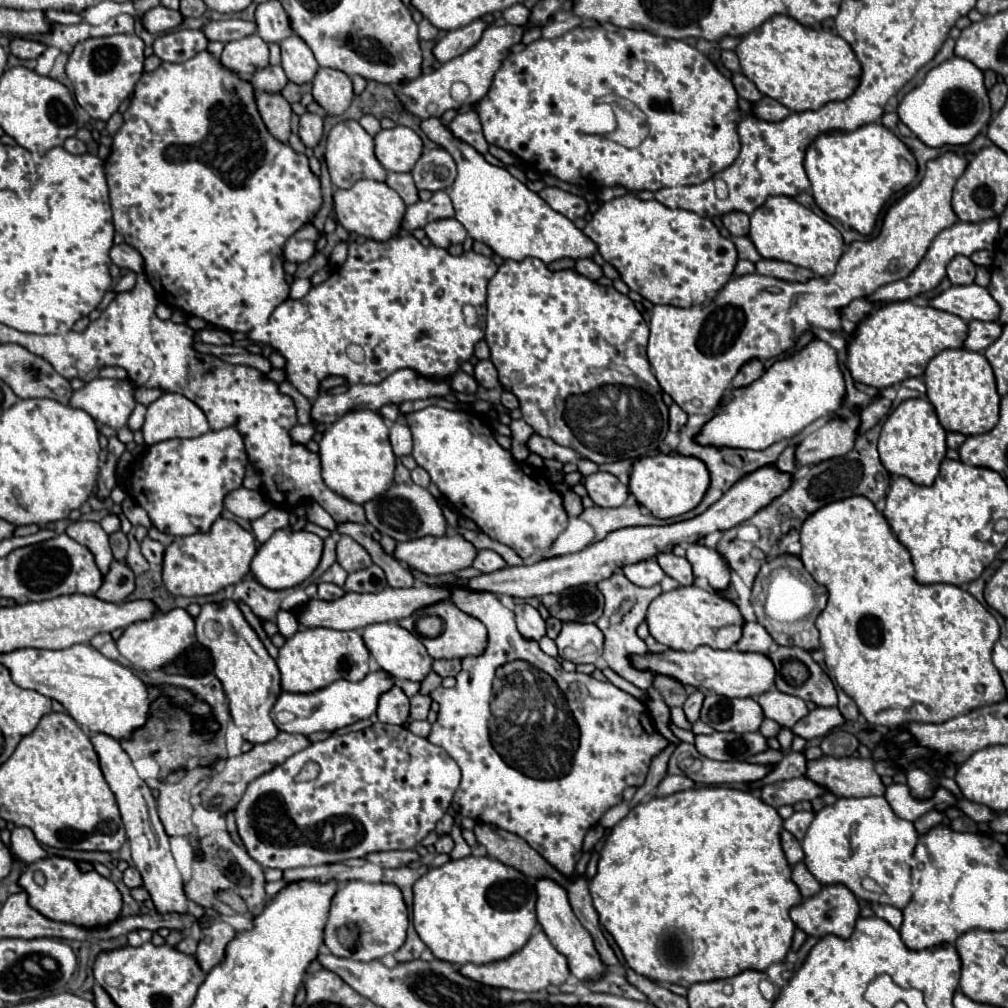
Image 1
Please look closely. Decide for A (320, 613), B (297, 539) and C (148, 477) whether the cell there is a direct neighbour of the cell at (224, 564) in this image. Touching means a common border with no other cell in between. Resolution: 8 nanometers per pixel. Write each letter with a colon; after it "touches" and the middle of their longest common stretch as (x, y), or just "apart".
A: apart
B: touches (252, 559)
C: touches (200, 531)

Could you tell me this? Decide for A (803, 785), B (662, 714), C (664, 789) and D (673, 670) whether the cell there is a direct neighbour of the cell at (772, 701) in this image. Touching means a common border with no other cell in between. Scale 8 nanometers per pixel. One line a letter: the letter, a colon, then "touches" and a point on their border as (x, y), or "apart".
A: apart
B: apart
C: apart
D: touches (764, 691)

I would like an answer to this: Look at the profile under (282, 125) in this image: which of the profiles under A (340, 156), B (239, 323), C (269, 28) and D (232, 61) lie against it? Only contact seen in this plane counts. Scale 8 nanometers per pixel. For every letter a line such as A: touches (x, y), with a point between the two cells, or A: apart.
A: apart
B: touches (268, 129)
C: apart
D: apart

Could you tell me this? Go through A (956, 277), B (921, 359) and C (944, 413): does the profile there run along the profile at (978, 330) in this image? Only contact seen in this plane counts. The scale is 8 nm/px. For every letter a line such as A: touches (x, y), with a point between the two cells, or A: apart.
A: apart
B: touches (966, 335)
C: touches (973, 350)

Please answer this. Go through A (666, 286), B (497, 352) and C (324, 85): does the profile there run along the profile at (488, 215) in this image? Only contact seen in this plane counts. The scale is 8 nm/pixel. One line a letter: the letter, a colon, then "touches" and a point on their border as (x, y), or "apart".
A: touches (591, 240)
B: touches (527, 256)
C: apart

